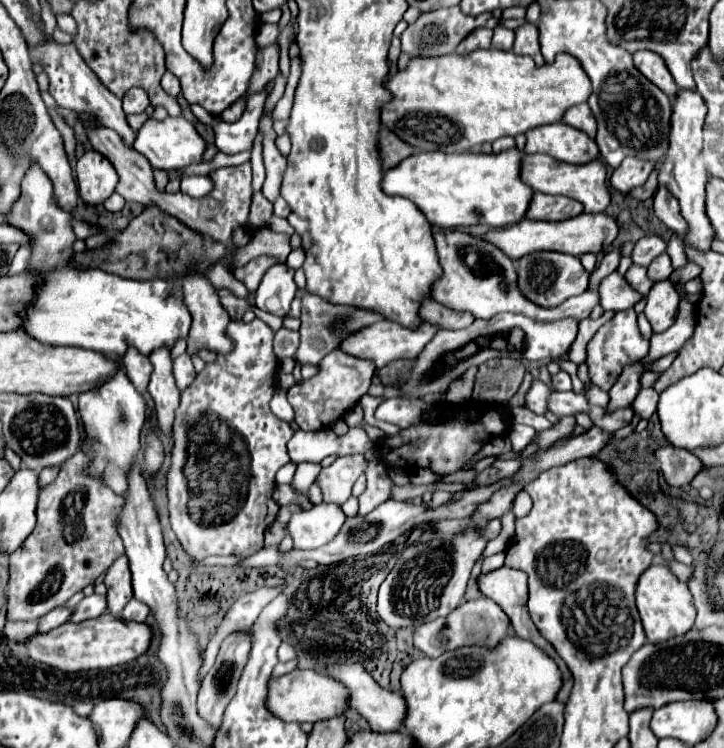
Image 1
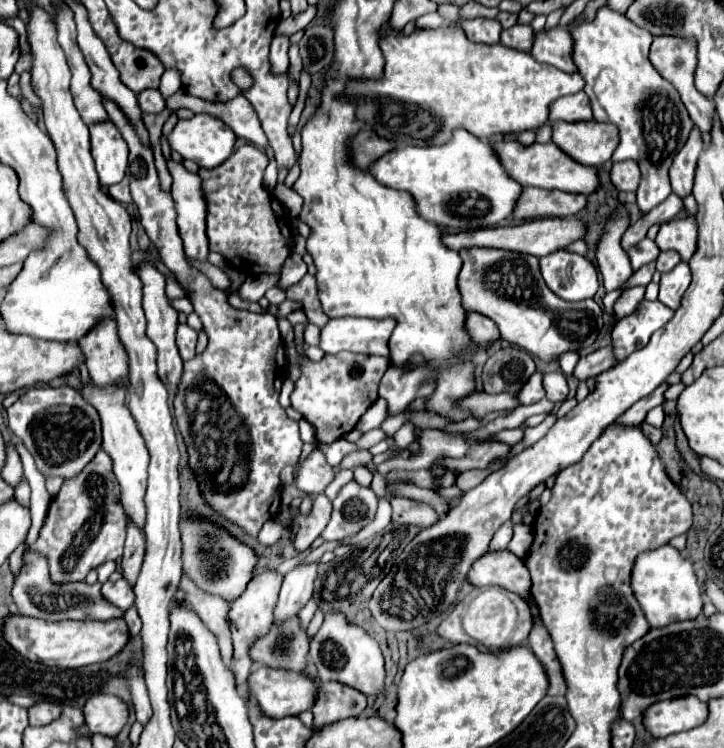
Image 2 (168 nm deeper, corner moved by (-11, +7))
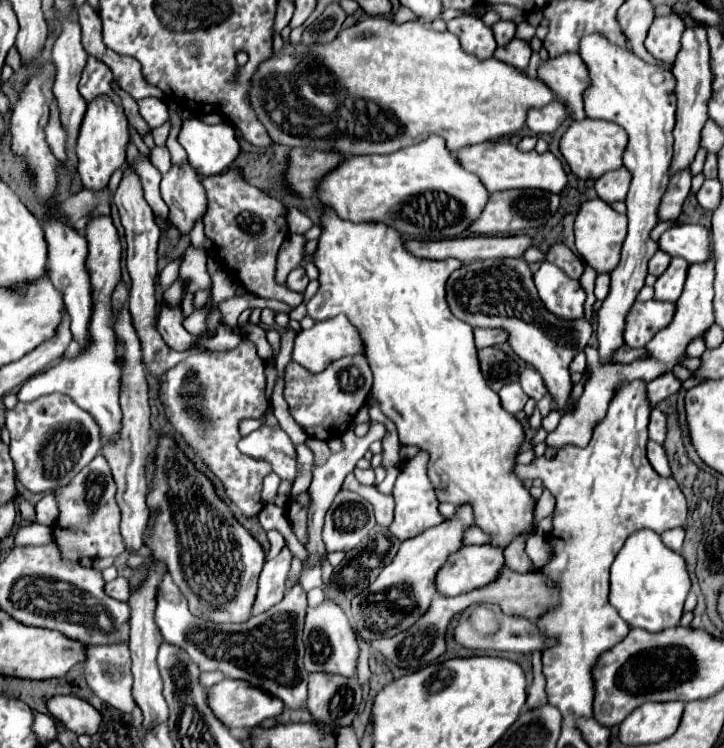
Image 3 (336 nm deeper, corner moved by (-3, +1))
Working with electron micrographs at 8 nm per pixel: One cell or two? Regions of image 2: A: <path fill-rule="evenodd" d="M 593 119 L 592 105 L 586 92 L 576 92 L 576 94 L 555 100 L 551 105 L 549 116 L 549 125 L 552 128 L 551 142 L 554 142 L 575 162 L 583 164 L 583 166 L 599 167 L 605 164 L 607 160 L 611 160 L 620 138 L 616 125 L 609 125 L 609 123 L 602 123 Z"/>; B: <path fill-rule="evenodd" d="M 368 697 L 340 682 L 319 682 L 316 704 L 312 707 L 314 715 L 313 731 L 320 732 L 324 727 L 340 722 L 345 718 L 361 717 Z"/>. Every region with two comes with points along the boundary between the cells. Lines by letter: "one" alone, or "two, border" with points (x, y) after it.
A: two, border (592, 120), (570, 121), (549, 121)
B: one

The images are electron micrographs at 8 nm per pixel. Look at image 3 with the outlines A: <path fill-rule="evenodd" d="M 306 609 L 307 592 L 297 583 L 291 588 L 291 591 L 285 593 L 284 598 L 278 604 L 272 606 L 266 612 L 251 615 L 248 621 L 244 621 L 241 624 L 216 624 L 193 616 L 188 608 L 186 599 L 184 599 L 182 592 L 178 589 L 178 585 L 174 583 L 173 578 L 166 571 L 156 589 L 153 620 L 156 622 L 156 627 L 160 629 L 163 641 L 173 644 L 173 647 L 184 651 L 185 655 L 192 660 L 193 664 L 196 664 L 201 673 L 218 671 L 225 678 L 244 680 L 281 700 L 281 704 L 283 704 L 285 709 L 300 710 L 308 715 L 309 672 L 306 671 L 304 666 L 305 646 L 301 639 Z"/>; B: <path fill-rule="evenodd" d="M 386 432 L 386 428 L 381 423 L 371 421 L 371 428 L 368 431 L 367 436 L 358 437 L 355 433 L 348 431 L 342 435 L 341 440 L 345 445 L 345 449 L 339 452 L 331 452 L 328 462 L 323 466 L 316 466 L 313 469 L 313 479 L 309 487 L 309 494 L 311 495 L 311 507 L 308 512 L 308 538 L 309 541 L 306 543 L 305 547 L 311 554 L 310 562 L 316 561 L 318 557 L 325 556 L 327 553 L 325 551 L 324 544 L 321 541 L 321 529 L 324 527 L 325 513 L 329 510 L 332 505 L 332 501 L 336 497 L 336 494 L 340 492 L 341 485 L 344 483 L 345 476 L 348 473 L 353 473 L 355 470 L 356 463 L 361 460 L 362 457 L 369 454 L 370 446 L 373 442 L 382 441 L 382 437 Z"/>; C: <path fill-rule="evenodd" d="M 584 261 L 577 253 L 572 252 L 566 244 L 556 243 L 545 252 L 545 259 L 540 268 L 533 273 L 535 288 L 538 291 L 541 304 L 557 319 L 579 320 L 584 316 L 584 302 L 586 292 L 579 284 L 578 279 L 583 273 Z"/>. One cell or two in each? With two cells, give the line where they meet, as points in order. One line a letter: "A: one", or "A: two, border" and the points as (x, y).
A: one
B: one
C: two, border (544, 260), (553, 263), (570, 277), (577, 279)

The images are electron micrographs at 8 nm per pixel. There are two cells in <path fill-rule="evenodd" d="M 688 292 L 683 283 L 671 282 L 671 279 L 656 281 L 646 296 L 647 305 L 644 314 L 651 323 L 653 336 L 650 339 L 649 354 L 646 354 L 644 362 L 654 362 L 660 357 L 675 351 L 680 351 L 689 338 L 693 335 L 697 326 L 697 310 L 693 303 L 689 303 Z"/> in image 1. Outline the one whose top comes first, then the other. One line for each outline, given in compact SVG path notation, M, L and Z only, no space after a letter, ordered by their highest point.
M671 279L654 282L647 293L644 310L653 332L664 332L673 325L679 310L679 301L680 295Z
M675 283L675 289L680 295L677 317L669 329L661 333L653 332L650 339L649 354L646 354L644 362L654 362L660 357L675 351L680 351L689 338L693 335L697 326L697 310L693 303L689 303L688 292L683 283Z

